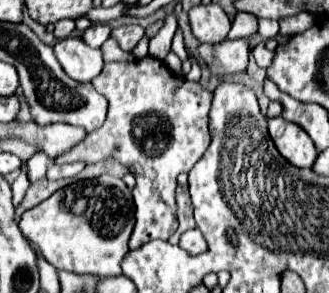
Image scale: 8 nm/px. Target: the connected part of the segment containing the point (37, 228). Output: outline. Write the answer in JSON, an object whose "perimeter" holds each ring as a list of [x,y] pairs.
{"perimeter":[[[101,175],[97,179],[87,179],[75,185],[69,185],[37,207],[25,211],[19,221],[21,233],[43,253],[43,257],[55,267],[73,273],[93,273],[101,277],[121,275],[121,259],[129,253],[129,237],[135,225],[135,205],[129,187],[119,177]]]}

